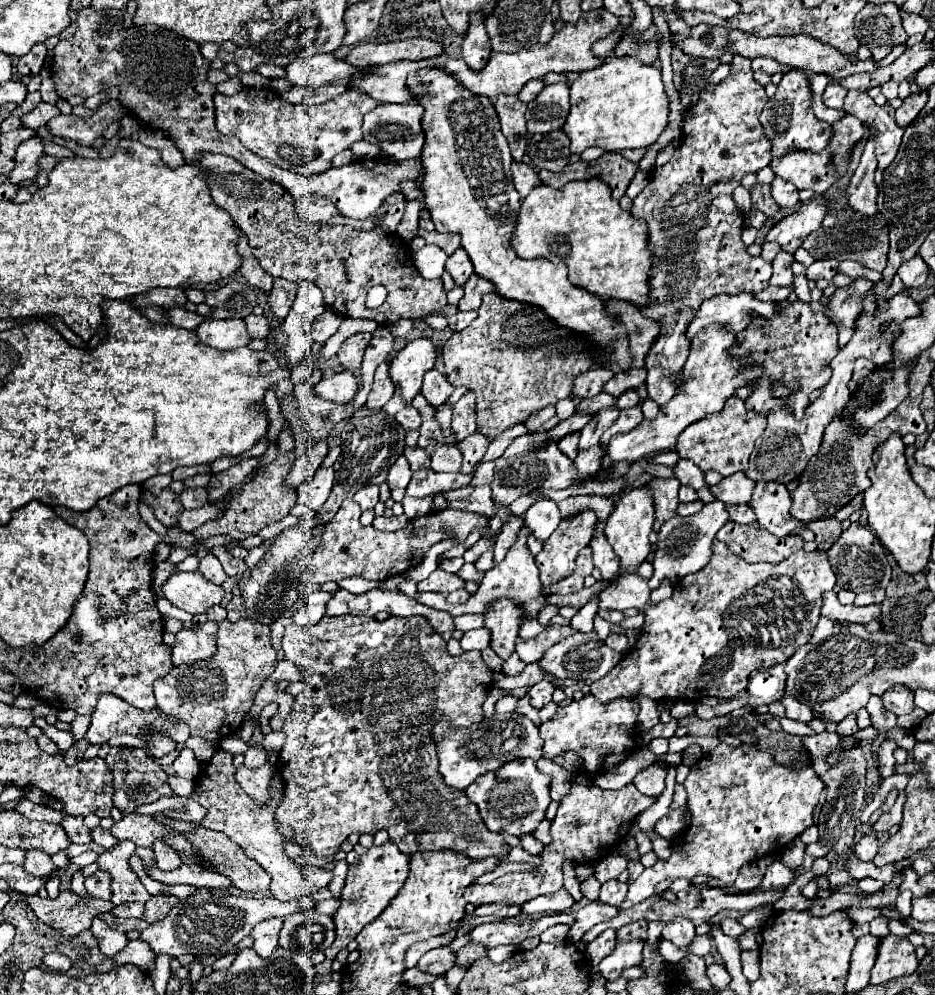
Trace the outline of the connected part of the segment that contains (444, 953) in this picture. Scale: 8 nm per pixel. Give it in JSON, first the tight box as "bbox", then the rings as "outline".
{"bbox":[418,946,456,976],"outline":[[[442,946],[442,948],[434,948],[426,952],[420,958],[418,968],[422,972],[438,976],[438,974],[446,974],[454,964],[456,964],[456,950],[452,950],[450,946]]]}

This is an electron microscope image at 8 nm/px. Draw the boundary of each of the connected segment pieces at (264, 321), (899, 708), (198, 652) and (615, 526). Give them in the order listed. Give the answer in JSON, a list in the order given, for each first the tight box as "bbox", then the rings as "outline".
[{"bbox":[246,314,270,338],"outline":[[[250,314],[246,318],[246,326],[248,326],[250,338],[268,338],[270,336],[270,320],[266,316]]]},{"bbox":[882,688,914,716],"outline":[[[890,688],[888,692],[884,692],[882,696],[884,700],[884,706],[894,712],[896,716],[902,716],[902,714],[910,714],[914,710],[914,692],[908,690],[908,688]]]},{"bbox":[172,622,218,666],"outline":[[[204,622],[202,626],[182,628],[176,634],[176,642],[172,646],[174,648],[172,650],[174,666],[196,662],[196,660],[206,660],[206,658],[214,656],[216,634],[218,634],[216,622]]]},{"bbox":[606,486,654,574],"outline":[[[646,486],[630,490],[630,492],[622,490],[616,496],[616,510],[612,512],[606,524],[606,540],[610,542],[610,546],[620,558],[620,574],[636,572],[642,560],[646,560],[646,556],[650,554],[648,536],[652,532],[652,524],[654,524],[654,504],[652,504],[650,490]]]}]

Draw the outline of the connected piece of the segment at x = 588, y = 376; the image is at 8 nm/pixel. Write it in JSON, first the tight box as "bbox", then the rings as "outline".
{"bbox":[572,368,614,398],"outline":[[[592,368],[574,380],[572,396],[578,398],[592,398],[602,392],[602,386],[614,376],[610,368]]]}

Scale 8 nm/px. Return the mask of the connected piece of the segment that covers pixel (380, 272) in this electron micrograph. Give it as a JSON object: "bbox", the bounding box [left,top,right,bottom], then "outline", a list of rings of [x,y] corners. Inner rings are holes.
{"bbox":[198,154,446,326],"outline":[[[206,154],[198,162],[208,170],[212,198],[248,236],[252,254],[260,266],[274,278],[294,282],[314,282],[324,294],[324,302],[348,318],[374,320],[378,326],[392,326],[400,318],[418,318],[440,312],[446,306],[442,280],[426,280],[414,266],[406,242],[388,232],[364,232],[348,226],[318,226],[296,212],[294,198],[280,184],[248,170],[238,160],[224,154]],[[292,220],[296,220],[292,224]],[[382,284],[388,290],[384,304],[376,310],[366,306],[366,294],[372,286]]]}

